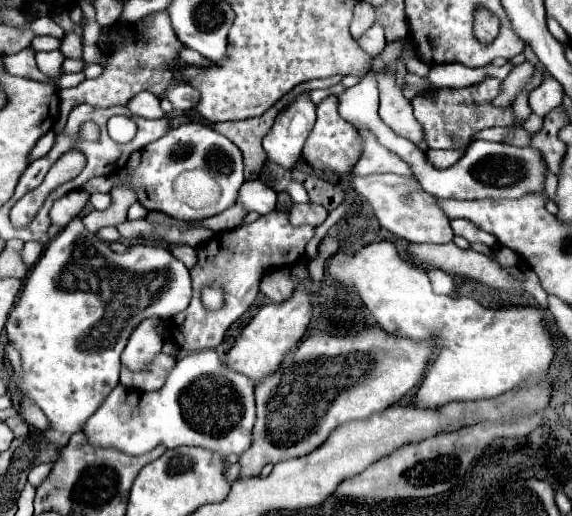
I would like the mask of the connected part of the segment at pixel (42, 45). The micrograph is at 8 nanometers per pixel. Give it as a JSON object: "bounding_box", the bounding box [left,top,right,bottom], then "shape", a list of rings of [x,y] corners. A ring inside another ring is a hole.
{"bounding_box":[36,35,60,51],"shape":[[[48,35],[36,37],[36,51],[50,51],[50,49],[58,49],[58,47],[60,47],[60,39],[56,39],[56,37],[48,37]]]}

